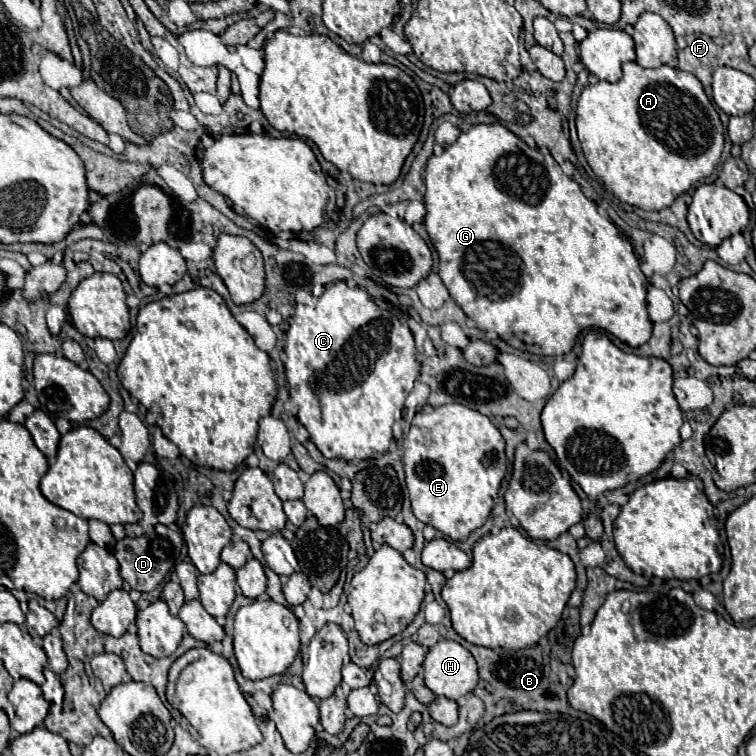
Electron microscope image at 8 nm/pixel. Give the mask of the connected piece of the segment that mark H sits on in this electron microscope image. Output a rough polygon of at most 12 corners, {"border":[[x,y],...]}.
{"border":[[442,639],[422,663],[436,697],[458,701],[478,683],[474,657]]}

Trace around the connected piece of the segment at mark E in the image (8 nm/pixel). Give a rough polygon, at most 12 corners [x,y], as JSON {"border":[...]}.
{"border":[[460,403],[404,439],[418,521],[452,541],[482,527],[506,441]]}

